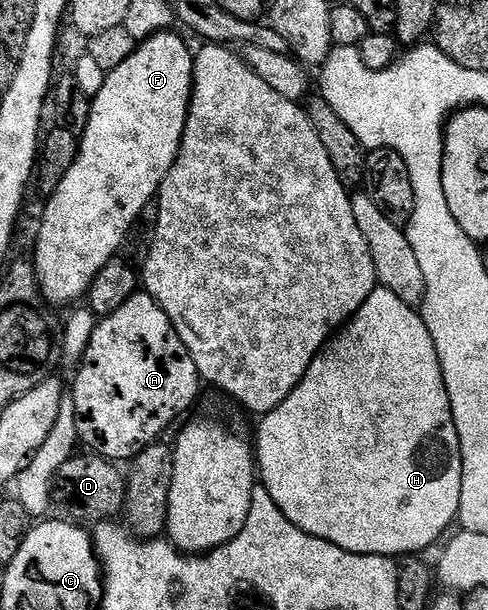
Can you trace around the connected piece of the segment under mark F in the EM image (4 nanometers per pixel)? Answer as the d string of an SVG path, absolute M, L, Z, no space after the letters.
M173 30L162 31L158 35L152 36L150 39L146 40L146 42L139 42L137 46L134 48L134 52L132 53L132 57L128 57L128 61L123 61L121 65L116 65L116 69L112 69L111 71L106 72L106 80L104 81L104 85L100 89L100 93L96 93L92 96L92 102L90 104L90 116L88 117L88 125L84 129L84 133L80 136L80 142L78 144L78 156L76 157L76 161L72 165L72 169L68 169L68 173L64 177L64 181L60 181L60 189L58 192L52 196L49 196L45 200L46 203L46 212L42 215L42 224L38 227L38 240L34 243L34 256L32 256L32 262L34 264L34 268L36 269L36 277L38 278L38 284L40 285L40 289L42 290L42 295L45 297L46 302L50 304L51 307L55 309L63 309L62 307L69 308L71 305L69 303L74 303L78 298L85 296L87 292L89 292L90 286L92 285L92 281L96 277L96 273L100 273L100 269L104 269L104 265L108 265L108 261L112 258L115 258L123 250L126 235L130 232L130 226L134 224L136 221L136 217L140 217L140 213L144 208L147 207L148 204L155 202L156 196L158 194L158 188L161 187L162 182L164 181L164 177L168 172L172 169L172 165L176 161L176 157L178 156L178 150L180 149L180 145L182 144L182 138L184 137L184 125L186 124L186 118L188 117L188 109L190 108L190 98L192 97L192 89L194 88L194 57L195 52L190 51L190 47L185 43L184 40L181 39L178 35L173 35Z

